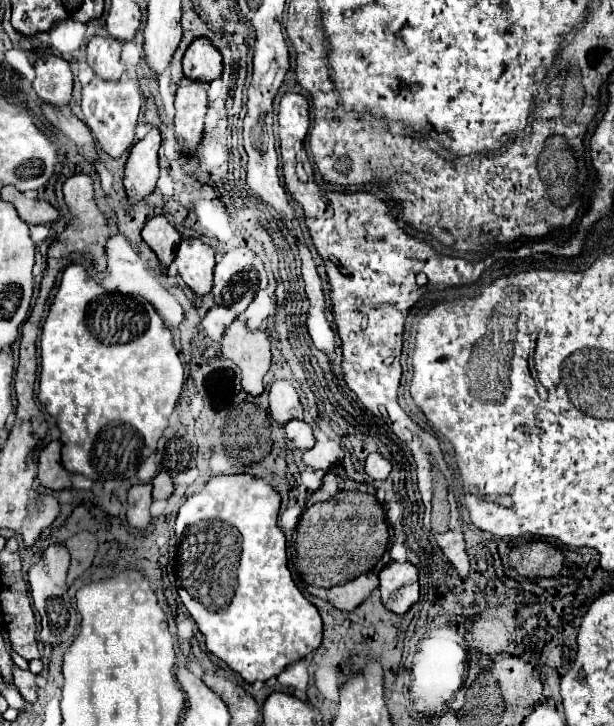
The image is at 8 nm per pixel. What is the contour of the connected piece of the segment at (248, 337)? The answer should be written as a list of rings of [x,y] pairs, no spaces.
[[[234,320],[222,338],[222,354],[228,354],[228,350],[230,360],[242,370],[242,388],[252,396],[260,396],[264,392],[264,374],[270,368],[266,334],[248,330],[242,320]]]

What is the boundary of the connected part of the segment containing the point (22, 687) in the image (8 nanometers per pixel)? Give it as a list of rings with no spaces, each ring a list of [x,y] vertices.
[[[12,666],[12,678],[14,678],[14,686],[22,694],[22,698],[28,704],[36,702],[36,682],[34,682],[34,674],[30,670],[22,670],[18,666]]]

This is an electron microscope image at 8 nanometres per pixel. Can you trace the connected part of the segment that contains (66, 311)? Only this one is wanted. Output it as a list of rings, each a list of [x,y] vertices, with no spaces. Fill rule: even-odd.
[[[72,264],[64,270],[62,280],[60,280],[60,288],[54,296],[54,302],[50,304],[48,310],[48,318],[42,326],[42,338],[40,338],[40,358],[41,372],[39,377],[38,400],[50,416],[56,418],[56,424],[62,432],[60,442],[62,442],[62,466],[72,472],[72,474],[82,474],[90,480],[124,480],[124,478],[132,478],[136,474],[136,468],[156,450],[158,440],[162,438],[166,426],[168,426],[168,418],[176,408],[178,396],[182,392],[182,386],[186,382],[184,376],[184,366],[180,362],[180,356],[172,344],[172,332],[170,328],[166,328],[166,324],[162,322],[162,318],[158,316],[156,310],[152,310],[152,306],[146,300],[138,300],[132,296],[122,296],[122,294],[112,294],[108,290],[102,290],[102,286],[98,282],[94,282],[86,270],[80,264]]]

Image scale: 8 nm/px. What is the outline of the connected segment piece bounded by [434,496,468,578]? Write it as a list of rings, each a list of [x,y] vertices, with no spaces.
[[[450,496],[450,528],[444,534],[436,534],[436,542],[450,560],[450,564],[456,568],[460,578],[466,578],[468,574],[468,554],[464,550],[464,538],[462,538],[462,528],[459,522],[459,509],[456,499]]]

